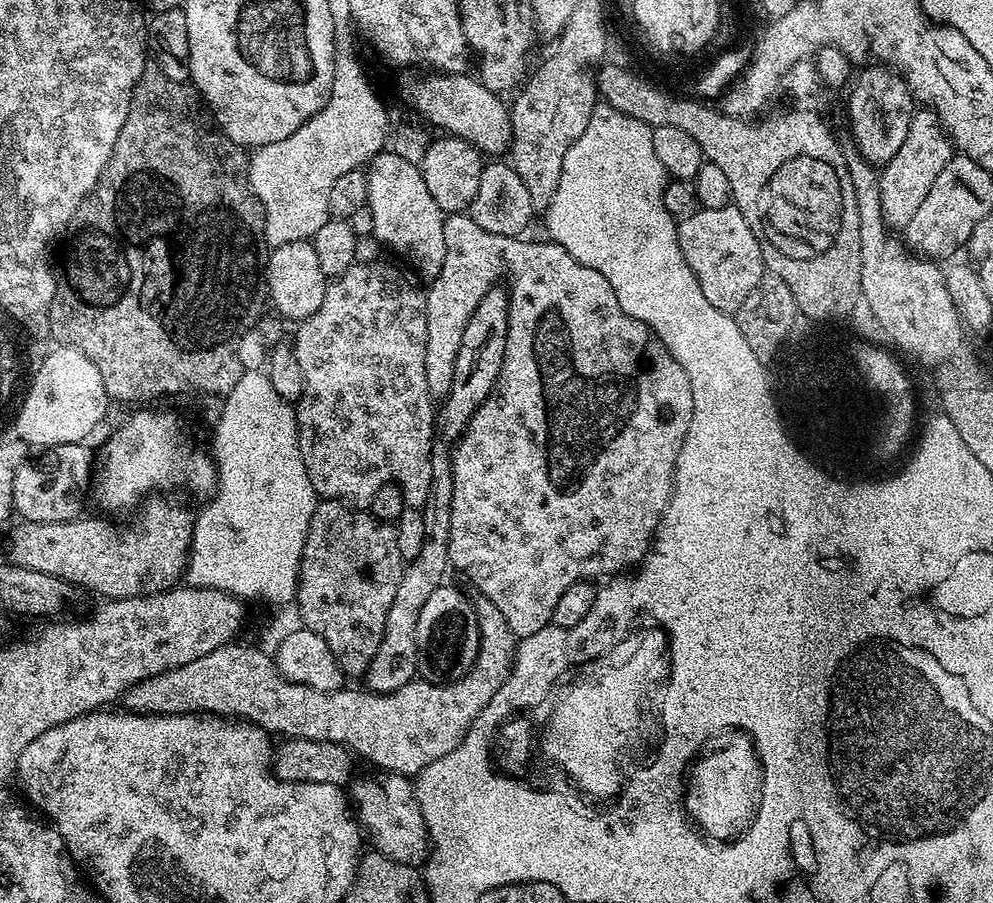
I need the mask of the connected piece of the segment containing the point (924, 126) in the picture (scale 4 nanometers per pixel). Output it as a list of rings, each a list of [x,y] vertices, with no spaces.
[[[932,110],[913,111],[910,130],[906,130],[906,139],[902,146],[898,146],[898,154],[890,158],[888,164],[883,165],[880,172],[880,197],[884,223],[889,229],[907,229],[910,218],[922,206],[926,194],[930,194],[930,186],[942,170],[946,170],[946,162],[950,162],[954,155],[954,147],[936,113]]]

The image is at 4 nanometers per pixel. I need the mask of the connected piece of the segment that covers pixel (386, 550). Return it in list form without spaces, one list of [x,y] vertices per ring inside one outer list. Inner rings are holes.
[[[324,502],[317,507],[306,534],[294,599],[294,604],[300,607],[300,616],[304,619],[301,620],[303,627],[318,633],[324,639],[348,678],[363,677],[374,654],[378,654],[378,646],[386,630],[386,614],[390,614],[390,605],[394,602],[406,567],[395,527],[383,524],[371,511],[359,512],[356,508],[359,507],[345,506],[340,502]]]

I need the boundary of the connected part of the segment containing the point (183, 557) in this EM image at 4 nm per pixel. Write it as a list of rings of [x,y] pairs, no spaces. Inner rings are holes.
[[[160,494],[149,495],[139,505],[132,524],[124,524],[121,528],[108,520],[84,520],[85,518],[77,518],[66,524],[17,523],[17,528],[8,536],[7,563],[16,564],[26,570],[59,576],[61,580],[67,580],[76,586],[81,584],[82,587],[104,596],[103,598],[114,600],[155,596],[171,590],[181,583],[188,566],[194,516],[184,508],[172,508],[171,502],[162,497]]]

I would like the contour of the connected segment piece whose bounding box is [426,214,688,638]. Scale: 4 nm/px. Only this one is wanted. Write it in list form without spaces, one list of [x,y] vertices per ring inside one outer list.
[[[468,214],[445,215],[442,238],[446,238],[446,258],[442,262],[442,270],[431,281],[432,289],[427,289],[426,292],[428,298],[426,302],[426,338],[428,339],[426,342],[426,382],[428,383],[428,389],[432,391],[433,397],[444,398],[448,395],[448,391],[452,386],[452,379],[454,378],[454,362],[458,358],[458,350],[462,346],[462,334],[466,330],[466,322],[470,322],[470,316],[474,314],[474,310],[480,305],[482,298],[493,286],[501,283],[500,279],[503,276],[508,276],[509,285],[507,284],[507,287],[510,289],[508,298],[508,341],[506,342],[506,354],[502,362],[500,377],[496,383],[496,390],[488,395],[486,402],[476,411],[474,418],[468,423],[464,437],[455,445],[452,453],[454,498],[452,499],[452,518],[450,520],[450,538],[448,539],[448,562],[455,571],[457,568],[473,584],[471,587],[475,591],[486,594],[486,598],[490,598],[490,602],[494,602],[494,606],[498,606],[498,610],[502,610],[502,614],[510,622],[510,630],[515,636],[518,638],[533,636],[552,624],[554,606],[558,606],[558,600],[562,598],[562,594],[566,594],[566,590],[570,590],[570,586],[574,586],[579,580],[585,578],[596,578],[592,576],[604,576],[603,578],[615,577],[617,574],[631,569],[637,562],[643,561],[646,553],[649,551],[656,534],[656,529],[661,527],[667,513],[668,505],[664,503],[664,500],[628,500],[628,496],[624,496],[624,500],[608,500],[608,484],[612,484],[612,448],[616,448],[616,460],[620,460],[620,436],[683,436],[683,438],[686,438],[688,434],[684,431],[684,375],[686,375],[686,370],[682,370],[682,366],[666,351],[663,344],[653,336],[647,326],[634,318],[630,318],[626,314],[626,310],[622,310],[622,306],[618,306],[618,298],[614,294],[610,282],[606,282],[606,278],[602,274],[598,274],[598,270],[594,270],[590,266],[578,262],[578,258],[574,258],[574,254],[570,254],[570,250],[566,250],[561,244],[549,242],[547,239],[544,239],[545,241],[528,240],[529,238],[521,238],[519,236],[490,234],[490,230],[482,230],[482,226],[478,226],[478,222],[474,222],[471,215]]]

